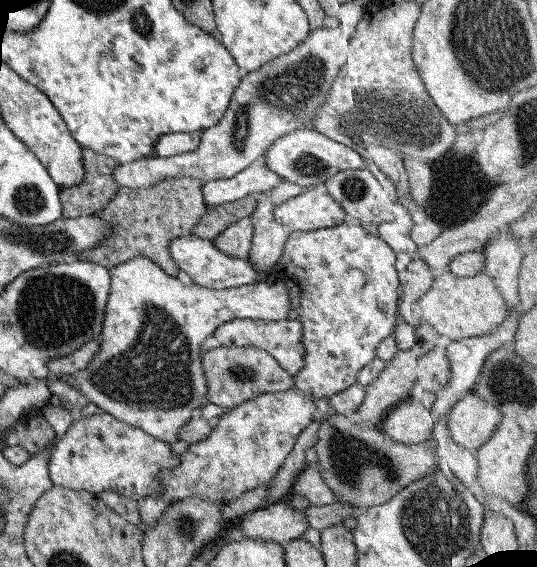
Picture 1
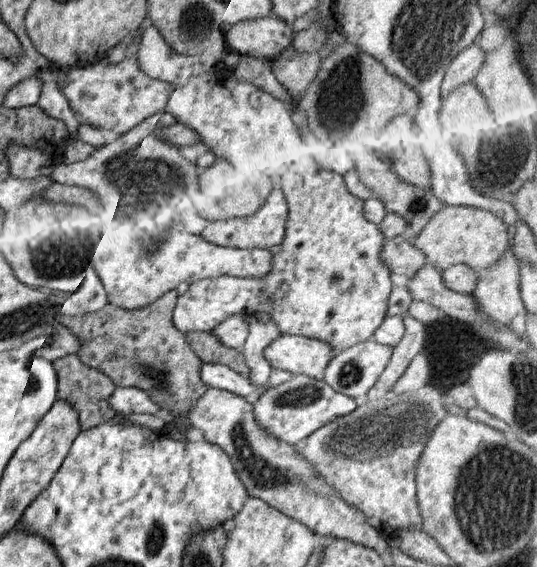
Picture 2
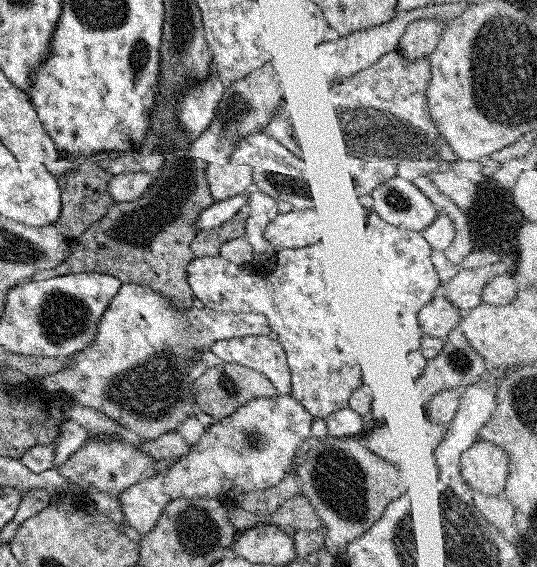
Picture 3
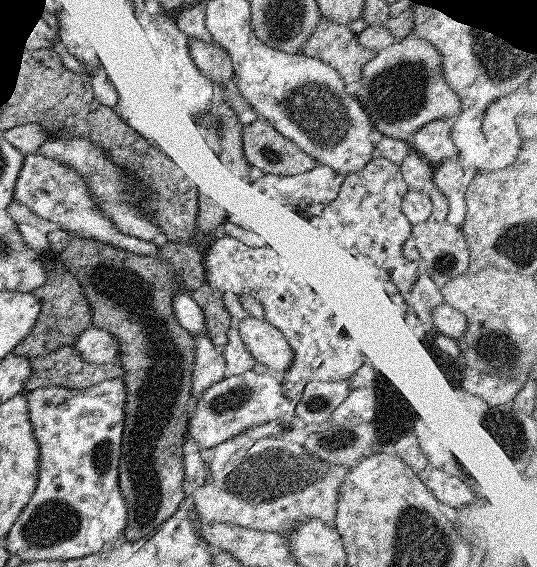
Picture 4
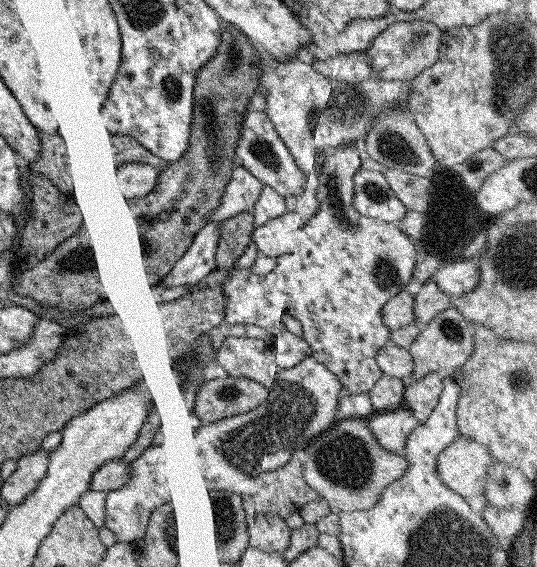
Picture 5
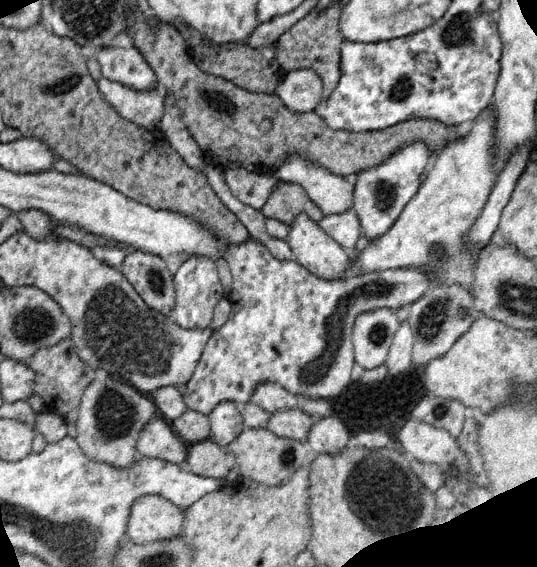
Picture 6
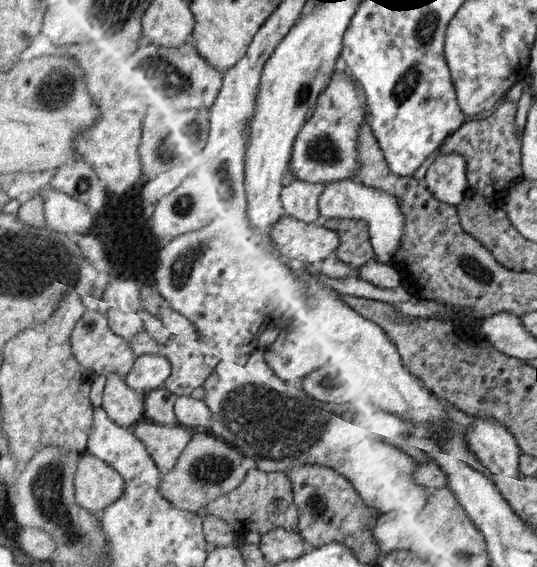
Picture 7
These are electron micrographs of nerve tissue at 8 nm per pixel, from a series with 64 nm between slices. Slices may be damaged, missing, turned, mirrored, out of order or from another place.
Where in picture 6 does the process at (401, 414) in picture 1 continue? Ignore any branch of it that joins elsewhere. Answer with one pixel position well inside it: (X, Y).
(156, 438)

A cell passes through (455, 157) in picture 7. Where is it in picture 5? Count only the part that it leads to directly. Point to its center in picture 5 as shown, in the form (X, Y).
(135, 180)

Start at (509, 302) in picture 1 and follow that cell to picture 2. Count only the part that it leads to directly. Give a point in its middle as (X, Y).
(498, 291)

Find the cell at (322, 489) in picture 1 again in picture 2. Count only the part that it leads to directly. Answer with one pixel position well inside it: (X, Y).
(295, 74)

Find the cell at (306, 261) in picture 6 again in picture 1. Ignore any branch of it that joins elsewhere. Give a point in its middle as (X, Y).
(312, 211)

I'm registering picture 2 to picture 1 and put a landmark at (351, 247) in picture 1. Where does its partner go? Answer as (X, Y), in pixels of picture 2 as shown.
(347, 316)

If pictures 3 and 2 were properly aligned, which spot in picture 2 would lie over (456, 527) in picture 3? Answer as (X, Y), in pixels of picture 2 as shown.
(426, 44)

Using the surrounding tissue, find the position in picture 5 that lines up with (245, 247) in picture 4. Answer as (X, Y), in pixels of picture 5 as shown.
(248, 320)

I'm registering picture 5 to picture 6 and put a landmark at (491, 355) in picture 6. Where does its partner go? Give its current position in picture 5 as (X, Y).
(445, 98)

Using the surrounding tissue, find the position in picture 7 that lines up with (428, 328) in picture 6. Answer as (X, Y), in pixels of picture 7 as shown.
(165, 156)

